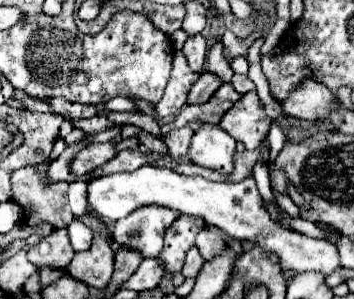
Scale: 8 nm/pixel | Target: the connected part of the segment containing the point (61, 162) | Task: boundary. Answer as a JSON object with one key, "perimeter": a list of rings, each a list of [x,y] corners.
{"perimeter":[[[78,141],[78,143],[70,145],[70,147],[66,147],[64,153],[62,153],[56,161],[50,163],[50,167],[48,167],[48,171],[46,171],[44,185],[52,185],[52,183],[60,183],[60,181],[72,181],[74,177],[72,177],[72,173],[70,173],[68,163],[70,163],[70,159],[74,157],[74,153],[78,153],[84,145],[86,145],[84,141]]]}

